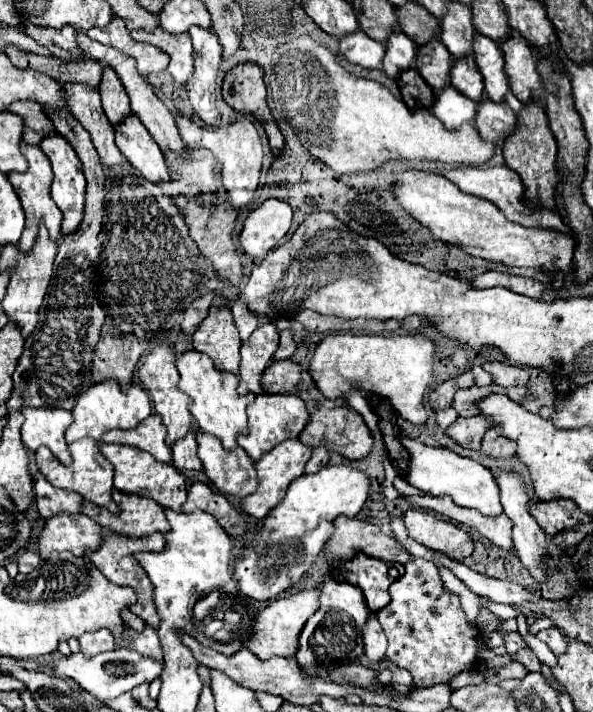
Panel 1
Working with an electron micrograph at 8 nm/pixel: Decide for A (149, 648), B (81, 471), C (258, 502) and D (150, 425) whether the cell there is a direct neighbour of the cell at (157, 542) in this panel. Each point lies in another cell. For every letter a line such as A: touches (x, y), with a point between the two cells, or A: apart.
A: touches (151, 625)
B: apart
C: apart
D: apart

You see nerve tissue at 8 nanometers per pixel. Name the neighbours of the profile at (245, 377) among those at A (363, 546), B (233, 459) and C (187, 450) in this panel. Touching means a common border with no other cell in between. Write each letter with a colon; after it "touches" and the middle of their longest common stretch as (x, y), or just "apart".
A: apart
B: apart
C: apart

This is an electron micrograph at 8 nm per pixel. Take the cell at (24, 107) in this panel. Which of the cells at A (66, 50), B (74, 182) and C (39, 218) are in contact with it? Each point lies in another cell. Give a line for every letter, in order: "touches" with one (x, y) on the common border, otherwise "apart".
A: apart
B: touches (46, 136)
C: touches (30, 144)

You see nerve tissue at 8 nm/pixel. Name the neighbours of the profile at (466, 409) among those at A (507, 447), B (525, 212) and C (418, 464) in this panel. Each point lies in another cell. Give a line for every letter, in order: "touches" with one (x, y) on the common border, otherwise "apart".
A: apart
B: apart
C: apart

